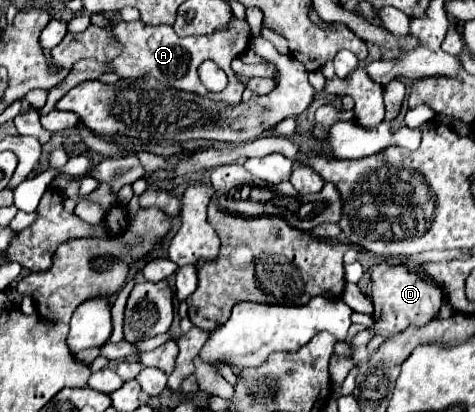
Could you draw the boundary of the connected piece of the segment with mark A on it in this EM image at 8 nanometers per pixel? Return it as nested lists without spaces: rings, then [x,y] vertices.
[[[233,19],[229,29],[213,33],[213,35],[201,35],[201,37],[179,37],[171,25],[143,25],[141,21],[117,21],[113,25],[113,35],[117,39],[117,43],[123,45],[123,53],[119,57],[115,57],[109,63],[97,63],[95,59],[81,59],[73,65],[71,73],[61,81],[59,87],[53,87],[49,91],[49,99],[47,105],[39,111],[39,113],[49,113],[55,109],[55,103],[75,85],[89,81],[89,79],[97,79],[101,73],[117,73],[119,77],[143,77],[143,75],[151,75],[159,81],[163,81],[163,85],[171,85],[175,89],[183,89],[183,91],[191,91],[197,95],[209,95],[208,90],[204,87],[197,75],[197,67],[205,61],[211,59],[215,61],[229,77],[227,87],[221,92],[221,100],[227,103],[239,103],[241,101],[241,93],[245,89],[245,85],[239,81],[239,77],[233,73],[233,69],[229,67],[231,61],[235,57],[239,57],[251,41],[251,31],[247,21],[239,21]]]

